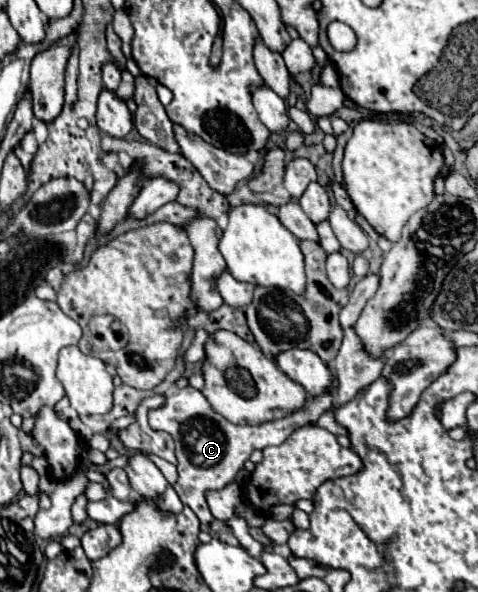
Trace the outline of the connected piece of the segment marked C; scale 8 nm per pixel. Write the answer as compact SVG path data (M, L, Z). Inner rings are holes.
M192 386L178 388L176 392L168 392L166 402L162 408L154 408L148 412L148 424L154 430L168 432L176 444L176 458L178 458L178 480L174 484L176 494L180 500L198 516L202 524L212 520L206 504L208 490L220 490L228 486L236 474L244 468L244 462L250 458L254 450L264 450L266 446L282 444L294 430L304 424L316 422L318 416L332 408L334 392L326 392L318 398L308 398L306 408L302 412L294 412L282 420L272 420L266 424L232 424L224 416L212 410L204 394Z

